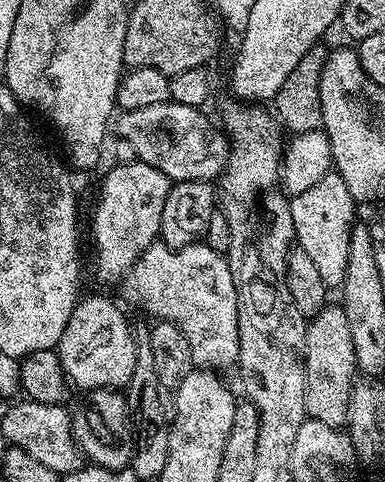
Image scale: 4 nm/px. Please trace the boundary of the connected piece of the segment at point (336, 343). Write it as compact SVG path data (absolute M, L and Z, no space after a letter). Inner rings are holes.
M327 305L315 319L306 325L306 344L302 350L302 360L306 363L304 377L304 409L309 418L324 421L324 425L339 429L347 426L348 409L350 408L350 394L356 382L358 362L356 349L352 345L352 329L348 329L348 317L341 305Z

